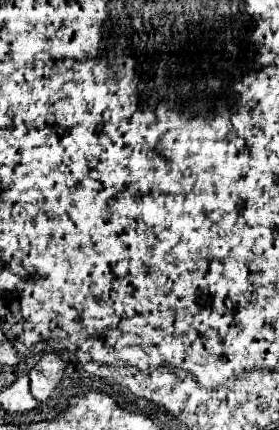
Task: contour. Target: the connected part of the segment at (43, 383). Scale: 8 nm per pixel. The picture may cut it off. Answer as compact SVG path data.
M45 353L37 365L31 369L31 393L37 401L47 401L55 385L63 377L65 363L59 359L57 353Z

